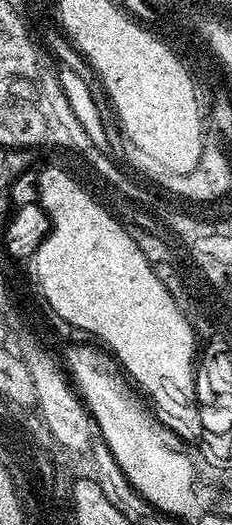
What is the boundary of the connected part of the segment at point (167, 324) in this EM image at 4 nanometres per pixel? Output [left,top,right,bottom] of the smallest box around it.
[34,165,201,428]

